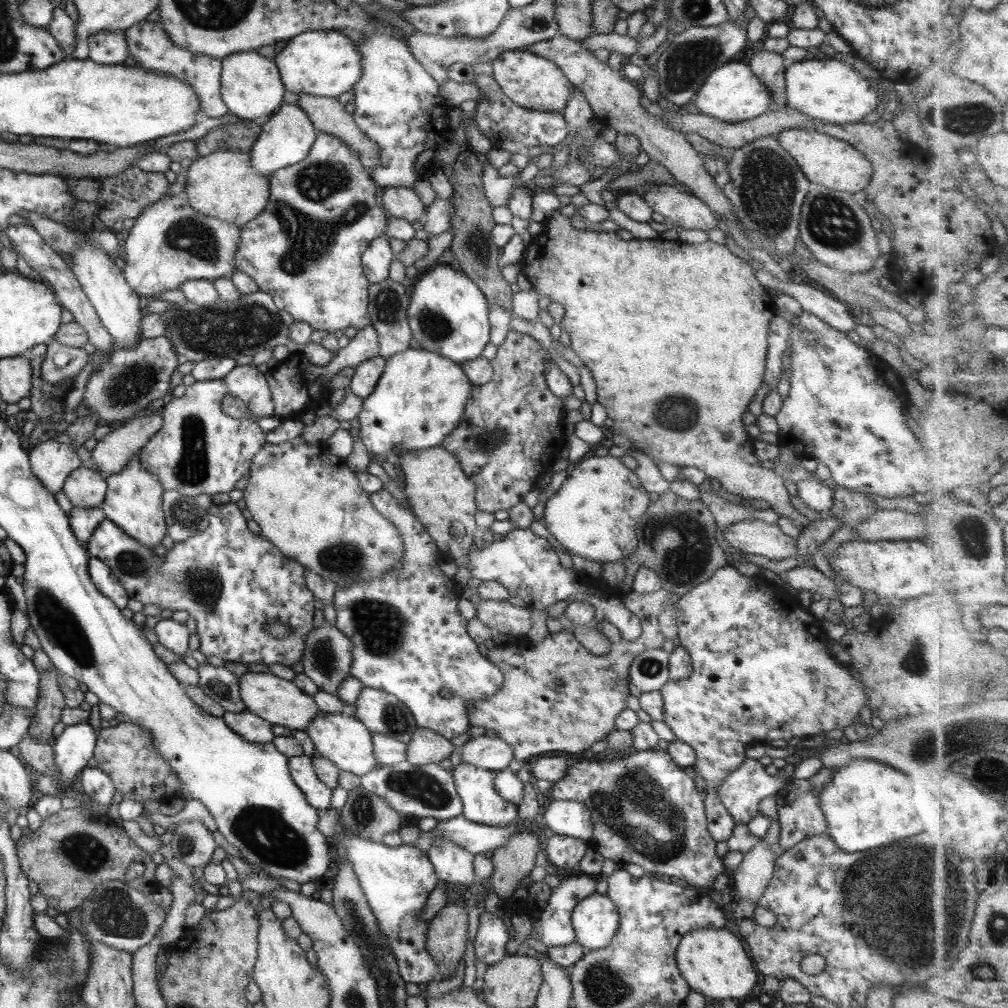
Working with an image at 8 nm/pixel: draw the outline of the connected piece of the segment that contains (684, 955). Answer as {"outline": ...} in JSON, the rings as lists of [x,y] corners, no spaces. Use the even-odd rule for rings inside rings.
{"outline":[[[726,928],[697,929],[681,937],[674,953],[675,968],[693,992],[700,992],[706,1000],[737,998],[746,1000],[753,997],[757,974],[753,963],[746,956],[741,942]]]}

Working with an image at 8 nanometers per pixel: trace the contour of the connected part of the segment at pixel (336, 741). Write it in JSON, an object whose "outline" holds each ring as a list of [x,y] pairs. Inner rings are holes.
{"outline":[[[317,711],[315,718],[304,731],[313,744],[313,752],[332,762],[338,770],[345,770],[360,777],[374,768],[376,764],[373,756],[372,734],[355,717],[347,713],[331,714]]]}

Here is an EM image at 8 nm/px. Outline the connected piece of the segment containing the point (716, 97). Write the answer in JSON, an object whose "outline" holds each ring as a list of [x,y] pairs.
{"outline":[[[730,62],[713,69],[703,80],[693,102],[699,109],[699,114],[709,116],[720,122],[743,122],[764,114],[771,105],[769,91],[761,85],[761,80],[753,75],[751,69],[744,63]]]}

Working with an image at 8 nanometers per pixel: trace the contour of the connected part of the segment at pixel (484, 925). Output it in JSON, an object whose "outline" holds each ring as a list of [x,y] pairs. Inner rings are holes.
{"outline":[[[481,913],[474,937],[474,958],[487,965],[499,962],[507,952],[505,944],[509,942],[509,930],[501,918],[492,913]]]}

